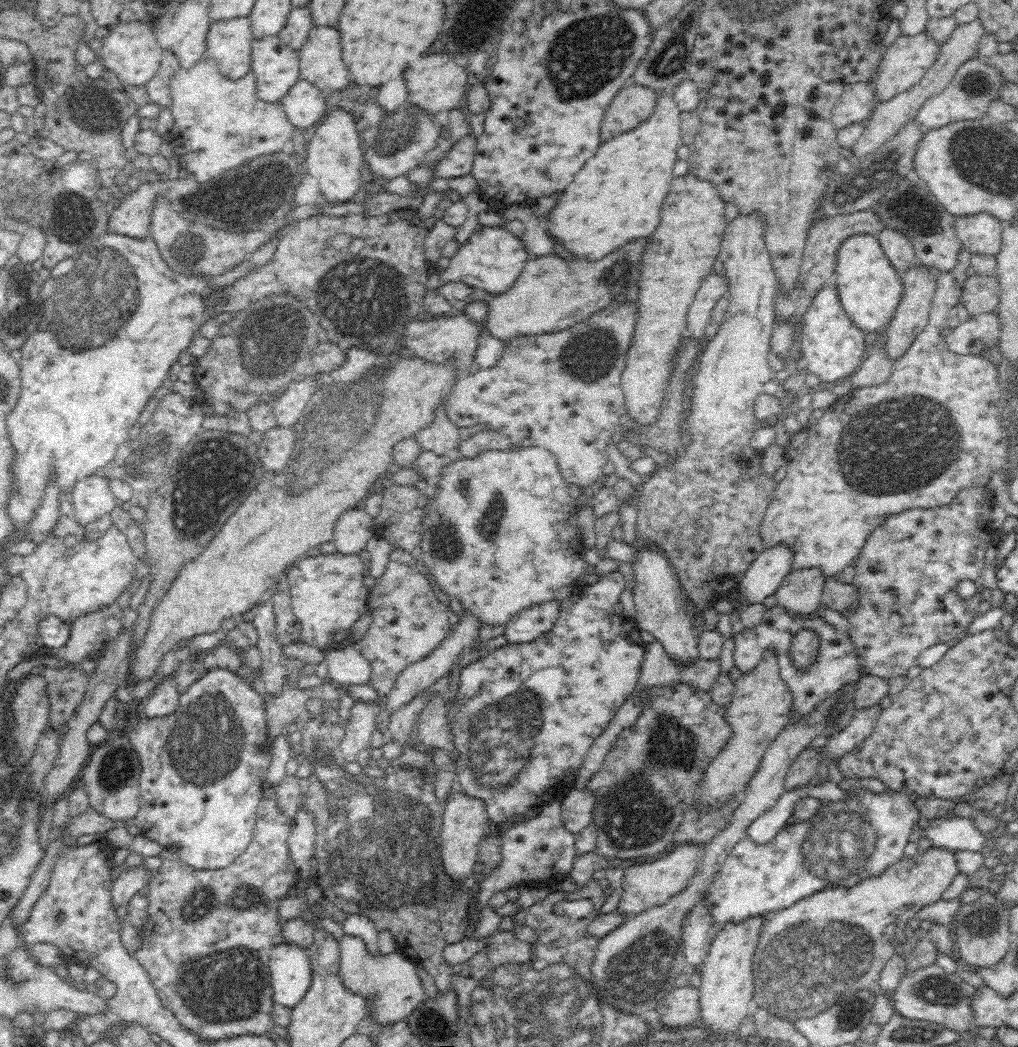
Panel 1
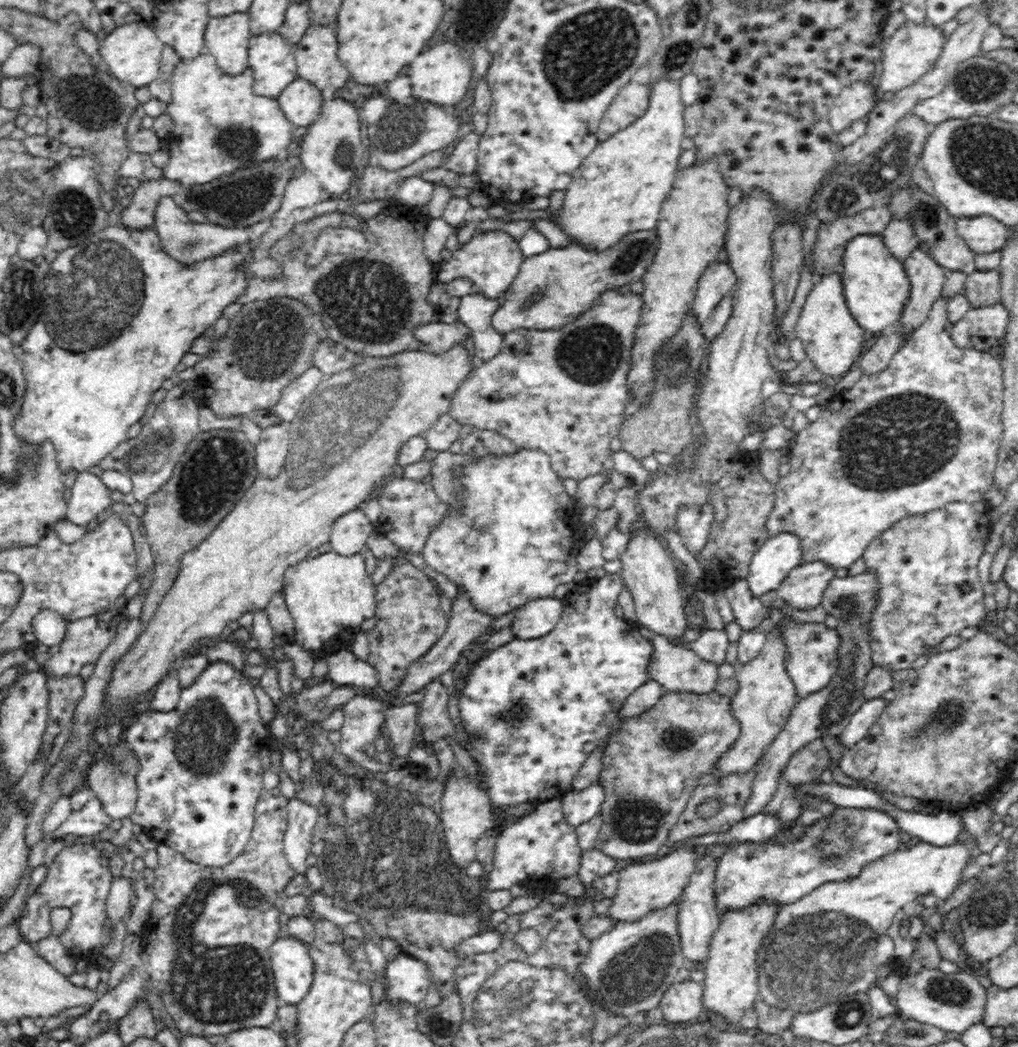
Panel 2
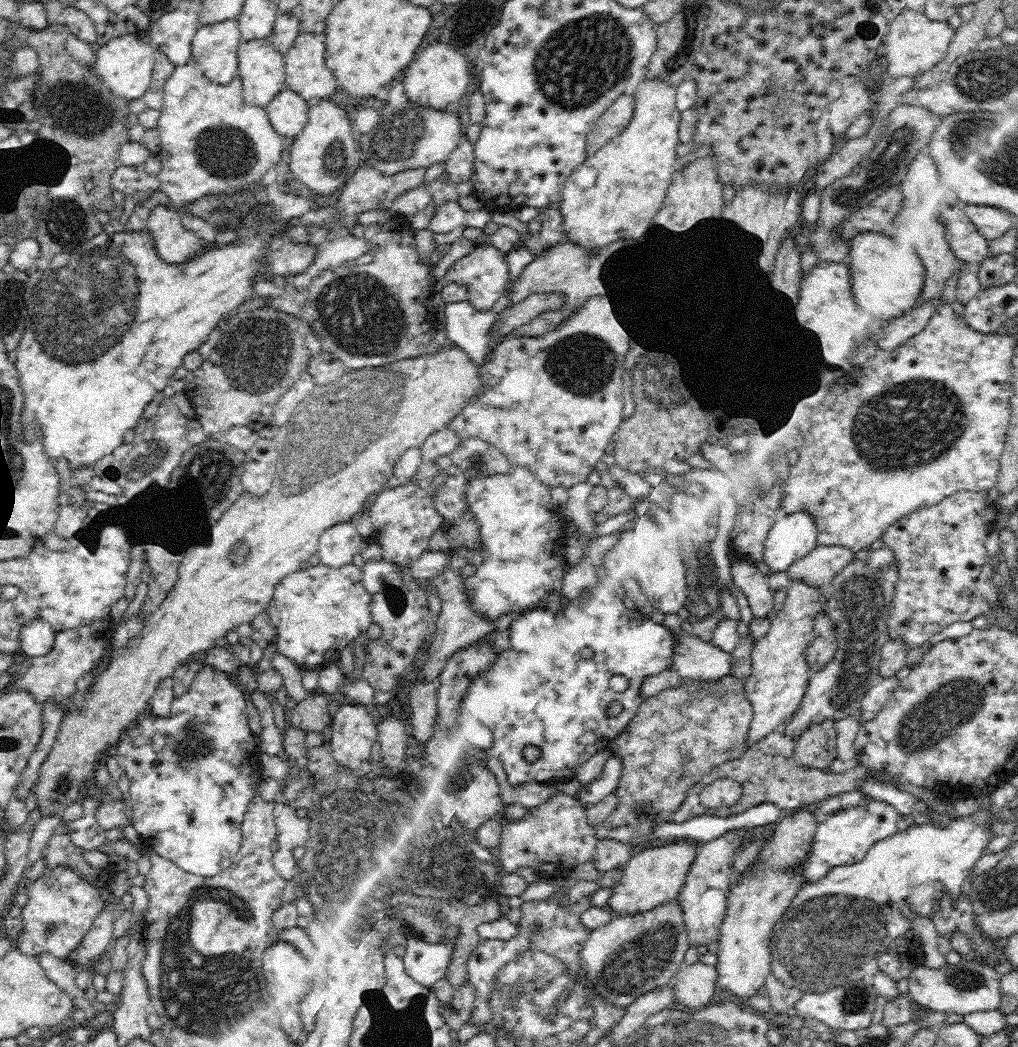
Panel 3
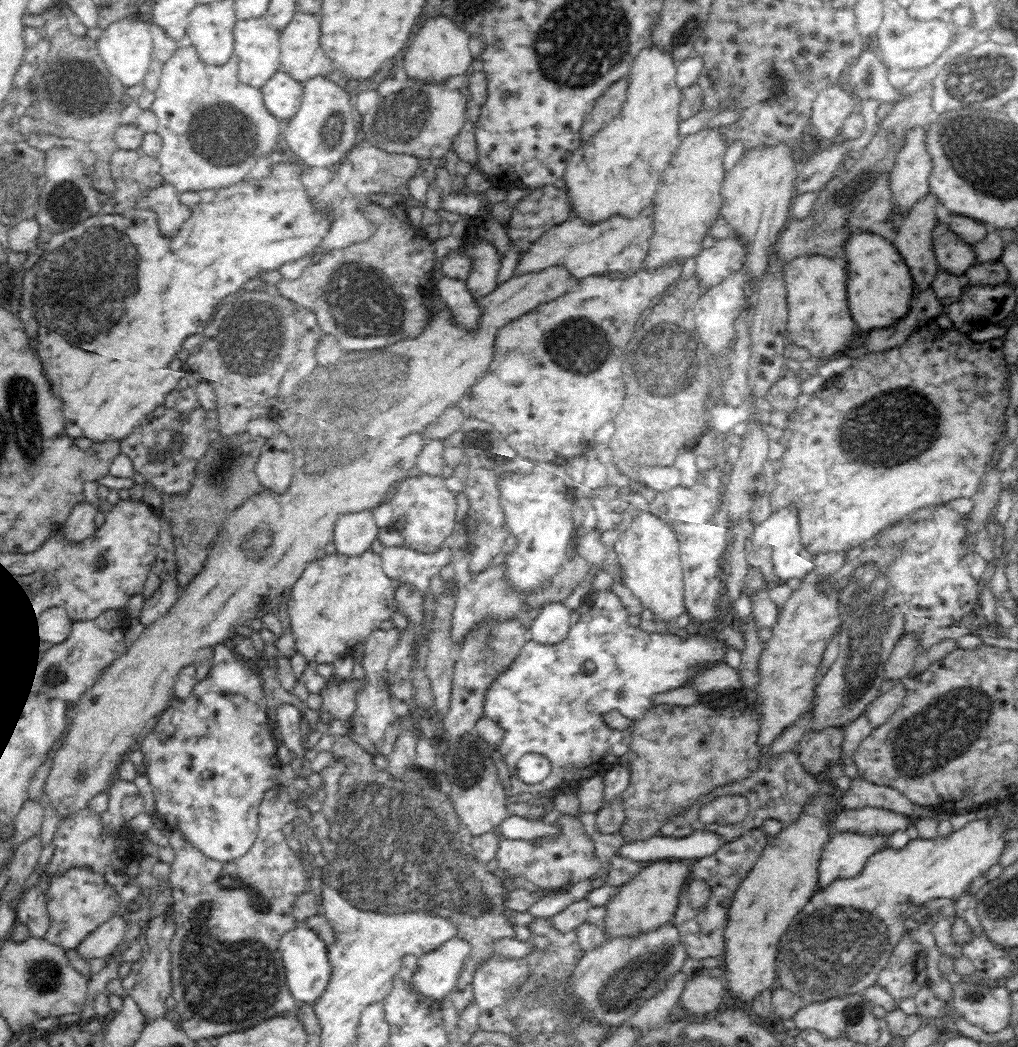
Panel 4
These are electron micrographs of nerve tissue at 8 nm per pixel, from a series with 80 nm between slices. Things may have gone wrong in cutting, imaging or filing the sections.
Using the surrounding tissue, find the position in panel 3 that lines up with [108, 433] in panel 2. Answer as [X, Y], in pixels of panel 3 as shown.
[99, 446]

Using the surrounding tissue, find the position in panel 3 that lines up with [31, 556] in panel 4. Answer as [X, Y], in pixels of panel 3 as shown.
[11, 566]

